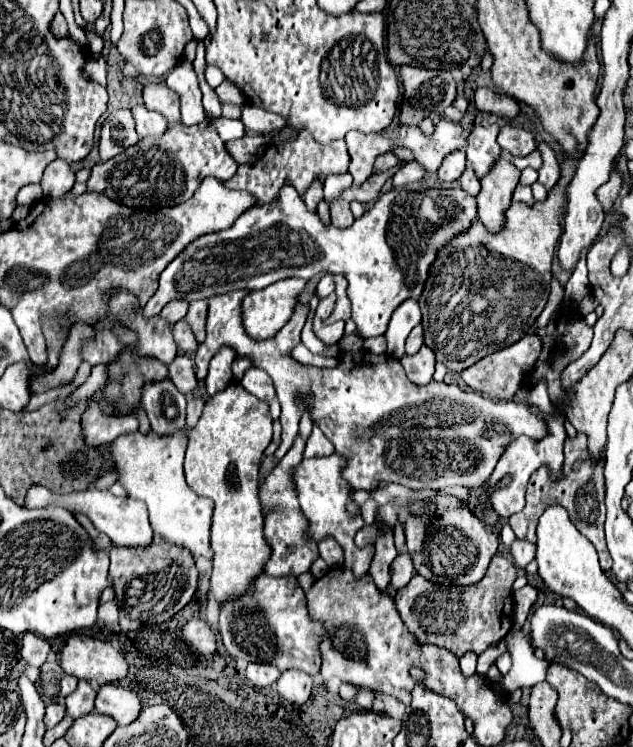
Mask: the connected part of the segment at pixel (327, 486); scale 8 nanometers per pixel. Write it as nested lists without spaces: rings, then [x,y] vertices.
[[[329,455],[321,459],[303,459],[295,469],[293,469],[293,483],[297,487],[299,495],[299,505],[309,521],[307,535],[315,543],[319,543],[325,537],[333,537],[345,551],[345,567],[349,567],[355,575],[355,579],[361,579],[369,573],[369,565],[375,553],[375,547],[357,547],[353,537],[363,525],[363,517],[351,515],[347,511],[347,503],[353,499],[353,487],[341,477],[341,471],[345,467],[345,457],[343,455]]]

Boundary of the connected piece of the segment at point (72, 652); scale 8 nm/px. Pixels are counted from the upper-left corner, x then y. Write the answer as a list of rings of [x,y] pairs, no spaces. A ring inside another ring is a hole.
[[[71,635],[61,649],[61,667],[73,677],[95,681],[97,685],[121,681],[129,673],[123,651],[107,641],[79,635]]]

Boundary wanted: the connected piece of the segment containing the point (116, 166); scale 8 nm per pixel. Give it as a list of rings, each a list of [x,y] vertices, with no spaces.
[[[211,121],[193,127],[173,125],[161,137],[145,137],[121,155],[93,167],[87,181],[89,191],[105,193],[127,207],[161,209],[185,203],[197,191],[201,179],[213,175],[227,181],[235,175],[237,161],[225,149],[225,141],[217,135]]]

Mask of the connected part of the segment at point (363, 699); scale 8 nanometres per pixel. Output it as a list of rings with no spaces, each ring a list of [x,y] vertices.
[[[359,689],[359,691],[357,691],[357,695],[355,695],[355,703],[357,703],[359,707],[363,707],[363,709],[369,709],[369,711],[371,711],[375,695],[377,695],[375,691],[369,691],[369,689]]]

